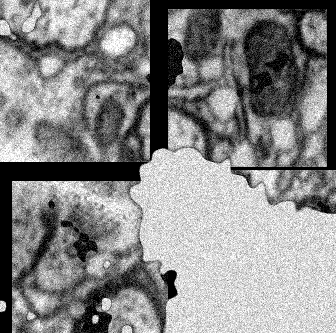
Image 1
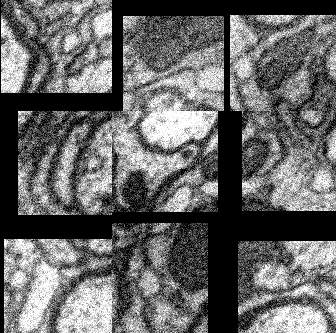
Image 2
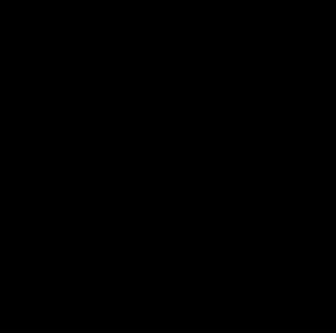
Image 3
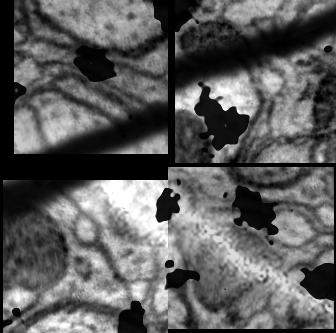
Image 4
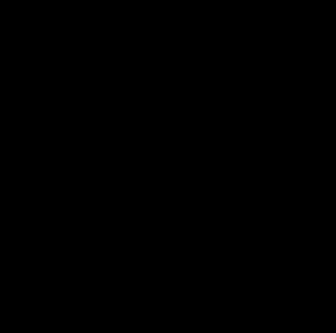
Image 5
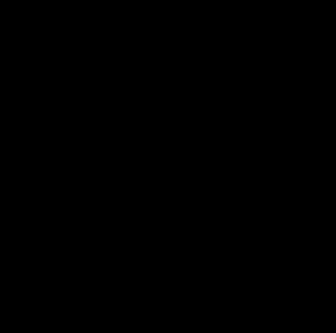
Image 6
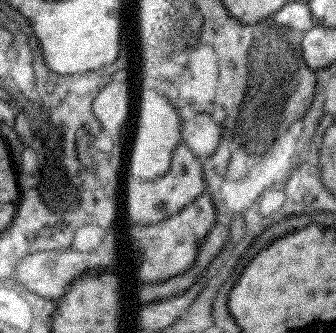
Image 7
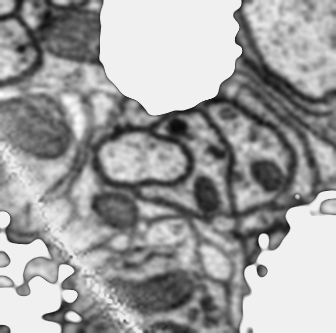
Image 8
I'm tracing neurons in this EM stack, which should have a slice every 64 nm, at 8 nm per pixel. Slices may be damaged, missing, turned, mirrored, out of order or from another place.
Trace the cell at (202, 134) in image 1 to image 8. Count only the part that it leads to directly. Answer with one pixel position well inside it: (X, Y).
(130, 157)

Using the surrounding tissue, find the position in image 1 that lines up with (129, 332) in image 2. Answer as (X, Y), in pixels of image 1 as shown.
(65, 309)

